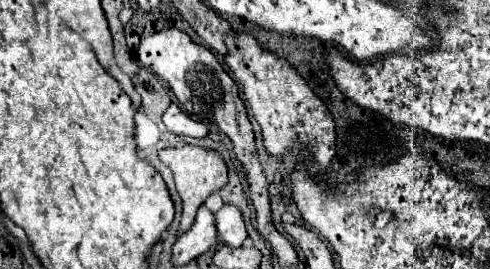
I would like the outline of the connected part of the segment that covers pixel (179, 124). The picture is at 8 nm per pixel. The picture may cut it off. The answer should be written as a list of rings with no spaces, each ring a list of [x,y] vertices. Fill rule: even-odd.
[[[170,104],[162,116],[162,122],[168,132],[178,134],[178,136],[192,136],[192,138],[202,138],[208,134],[206,124],[194,122],[190,116],[186,116],[176,104]]]

